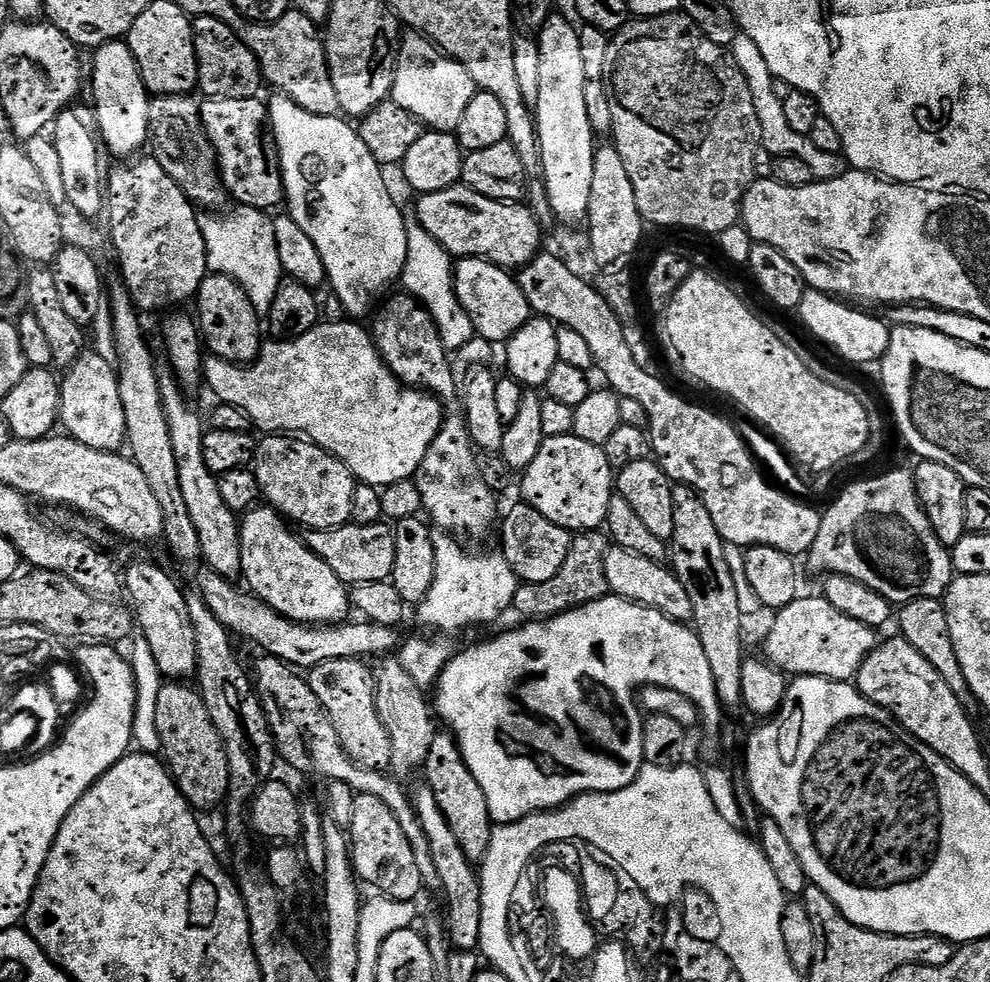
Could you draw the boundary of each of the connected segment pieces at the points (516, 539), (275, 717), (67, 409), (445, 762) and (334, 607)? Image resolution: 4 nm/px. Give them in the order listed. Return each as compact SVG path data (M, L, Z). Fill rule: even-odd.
M517 502L509 512L507 509L503 513L502 523L498 528L499 536L501 544L499 547L506 562L510 562L517 581L529 584L547 582L548 579L554 578L554 574L558 574L558 570L562 570L566 554L570 554L573 533L550 522L550 518L538 514L538 510L534 510L529 504Z
M267 654L261 655L260 660L252 666L254 683L263 703L268 724L271 727L279 759L290 764L294 769L306 774L322 777L322 780L336 780L346 782L357 795L376 797L390 807L395 818L398 819L402 832L410 841L414 851L418 874L422 877L421 887L426 891L443 891L442 878L434 865L434 858L430 854L429 839L417 820L416 810L412 805L409 793L405 792L399 779L384 772L370 771L354 763L338 738L338 732L329 720L321 700L311 690L307 679L300 675L291 665Z
M85 350L76 361L66 369L60 380L60 418L63 431L86 446L103 452L120 452L126 444L126 414L122 414L122 398L118 394L117 369L113 361L102 358L94 350Z
M447 730L437 731L430 742L430 754L426 754L426 762L422 769L426 787L434 790L434 799L438 802L438 810L446 814L446 822L450 822L450 830L454 830L454 838L458 838L458 846L462 846L462 854L473 862L483 861L488 853L493 823L490 810L486 806L486 794L482 794L482 786L474 779L474 774L466 766L462 758L460 743Z
M257 506L252 511L243 513L240 520L240 549L242 550L240 569L242 580L245 580L243 583L250 589L251 595L265 600L275 612L282 614L288 620L313 626L347 621L348 612L350 613L349 589L340 581L338 574L334 574L334 570L330 570L330 566L326 566L326 562L318 558L318 554L310 551L307 543L301 537L299 540L291 530L293 531L284 517L271 506Z

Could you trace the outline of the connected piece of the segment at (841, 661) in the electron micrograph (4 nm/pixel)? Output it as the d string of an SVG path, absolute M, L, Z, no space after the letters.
M820 594L801 595L779 609L776 616L774 630L762 645L762 652L775 668L792 678L824 676L828 680L851 681L878 643L877 629L862 626L862 622L854 622L854 618L846 618L846 614L834 610Z

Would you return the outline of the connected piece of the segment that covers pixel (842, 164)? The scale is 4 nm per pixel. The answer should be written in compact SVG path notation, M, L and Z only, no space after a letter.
M742 34L738 38L734 38L730 51L734 62L738 62L738 66L748 79L750 95L754 97L754 110L758 114L758 126L762 126L762 138L760 139L762 147L768 150L774 158L797 156L804 159L810 166L810 170L814 170L817 181L833 180L843 172L849 171L850 165L841 153L826 154L826 150L818 150L818 146L814 146L811 136L798 134L788 125L786 113L782 111L784 102L779 101L773 91L776 77L772 75L770 66L766 66L766 58L762 58L762 50L758 50L758 42L754 42L754 38Z

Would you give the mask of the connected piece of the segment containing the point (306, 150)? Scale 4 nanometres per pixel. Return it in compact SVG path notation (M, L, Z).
M276 94L273 97L273 100L269 99L267 101L268 122L280 151L287 215L292 216L294 222L298 222L298 226L302 226L302 230L306 230L306 234L310 234L314 246L318 246L318 254L322 254L322 262L326 266L326 274L328 275L327 287L329 289L332 288L333 294L340 299L341 306L352 315L349 317L364 318L360 316L368 315L368 317L371 317L377 305L393 291L393 289L391 290L392 283L395 280L397 283L403 277L404 267L406 266L406 254L408 253L408 224L406 219L404 220L403 214L400 213L400 208L396 205L396 200L392 197L392 192L388 189L387 182L384 181L385 169L376 161L374 154L370 154L370 149L366 146L366 142L362 142L359 131L353 125L351 128L348 125L351 123L347 119L340 116L315 116L310 114L310 110L302 110L302 106L295 104L289 96Z

